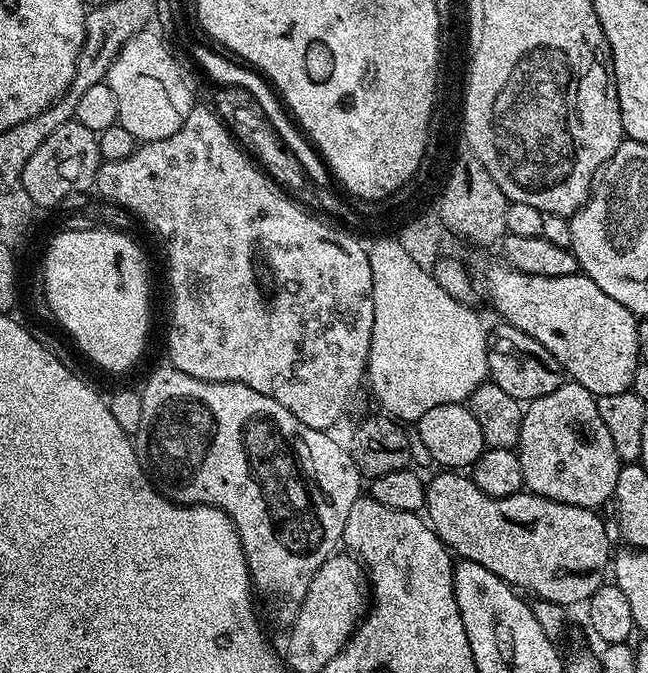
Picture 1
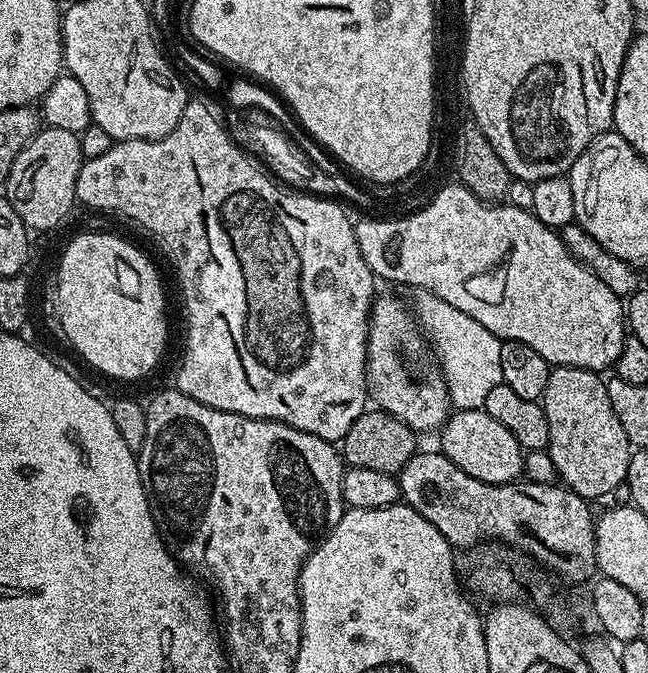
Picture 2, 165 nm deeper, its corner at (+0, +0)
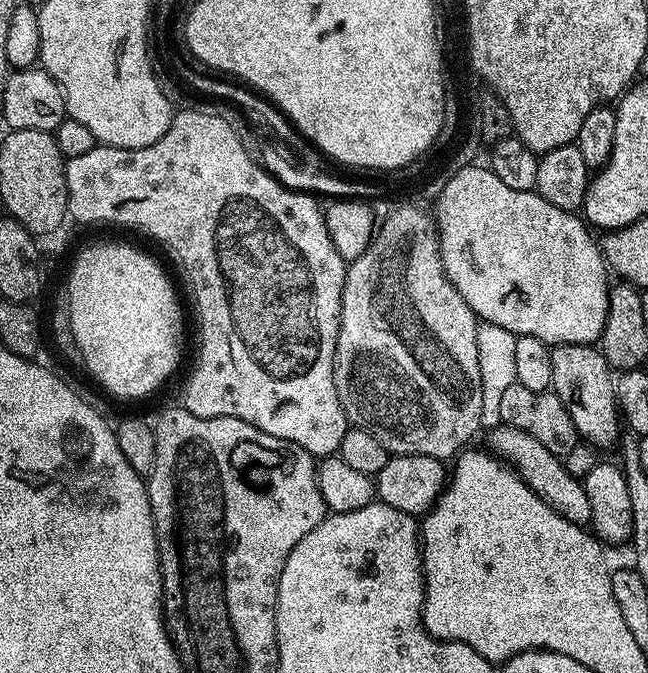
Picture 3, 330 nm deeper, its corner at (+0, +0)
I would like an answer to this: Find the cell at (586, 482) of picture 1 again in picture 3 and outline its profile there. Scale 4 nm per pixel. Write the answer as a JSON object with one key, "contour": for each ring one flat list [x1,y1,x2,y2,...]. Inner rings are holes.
{"contour":[[557,344,552,348,552,361,554,362,554,378,551,391,556,393,562,406,566,406,581,441,589,440,590,443,597,444,600,448,610,447,616,439,619,441,622,416,618,411,614,372,608,367,606,358,600,353,599,347,590,344]]}

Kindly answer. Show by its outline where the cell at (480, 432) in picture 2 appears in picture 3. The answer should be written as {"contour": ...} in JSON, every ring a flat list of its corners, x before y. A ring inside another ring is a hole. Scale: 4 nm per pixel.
{"contour":[[500,424,491,429,487,436,489,444,487,447,495,450,501,457,507,458,512,467,520,473,526,486,530,486,530,490,534,490,534,494,538,494,538,498,542,498,546,506,550,506,555,512,562,514,562,518,570,522,581,526,591,525,590,498,586,498,583,483,572,476,570,470,566,470,561,457,550,454,550,450,542,446,542,442,530,438,530,434,522,434,522,430,514,430,509,424]]}

